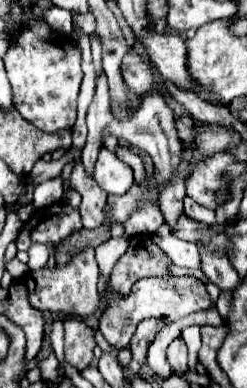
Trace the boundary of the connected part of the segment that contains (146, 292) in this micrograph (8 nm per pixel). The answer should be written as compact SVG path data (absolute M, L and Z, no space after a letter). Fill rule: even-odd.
M183 276L183 278L143 278L135 282L133 290L127 296L121 296L113 300L105 312L99 318L99 330L107 338L109 344L113 344L117 350L127 348L129 340L137 328L137 324L145 318L163 318L163 320L177 320L183 318L191 312L205 310L205 302L209 300L209 294L205 290L205 284L193 276Z

